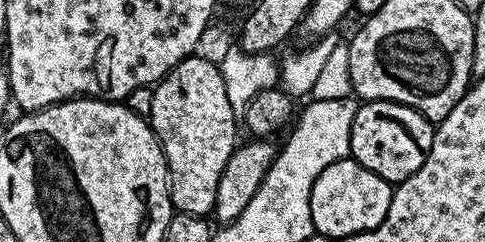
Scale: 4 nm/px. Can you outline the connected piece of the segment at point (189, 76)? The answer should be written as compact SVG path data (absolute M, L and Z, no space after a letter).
M195 53L181 59L163 79L158 80L154 87L148 122L154 128L154 135L166 155L170 201L175 212L206 217L213 212L216 205L216 185L220 181L220 173L224 173L224 165L228 165L228 157L232 157L234 152L234 138L238 135L239 124L233 115L231 102L228 101L228 92L224 89L221 66L215 60L213 63L212 60L201 59L200 56L201 54Z

